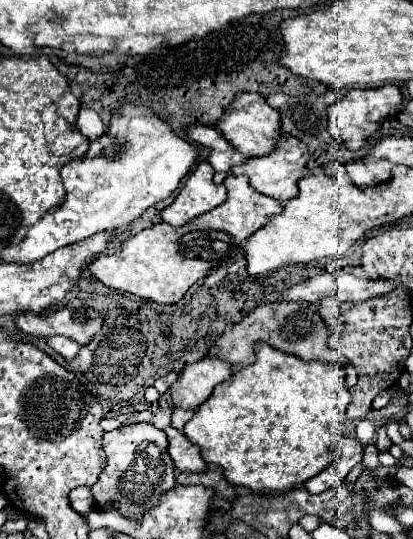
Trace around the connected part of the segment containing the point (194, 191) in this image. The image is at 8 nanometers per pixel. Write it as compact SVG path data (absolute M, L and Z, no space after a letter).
M201 162L185 180L181 192L169 204L161 218L171 226L183 226L203 212L219 206L227 196L223 184L213 184L213 166L209 162Z

